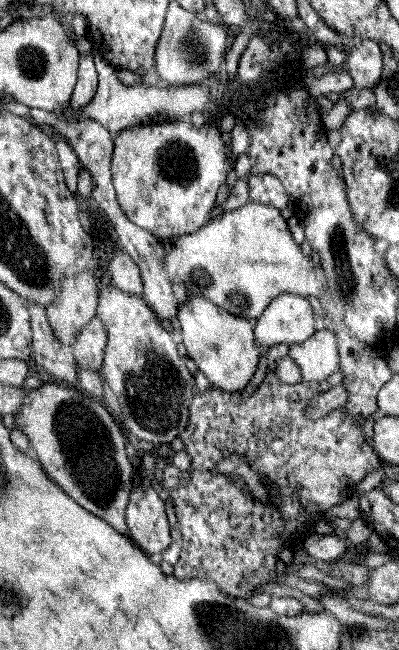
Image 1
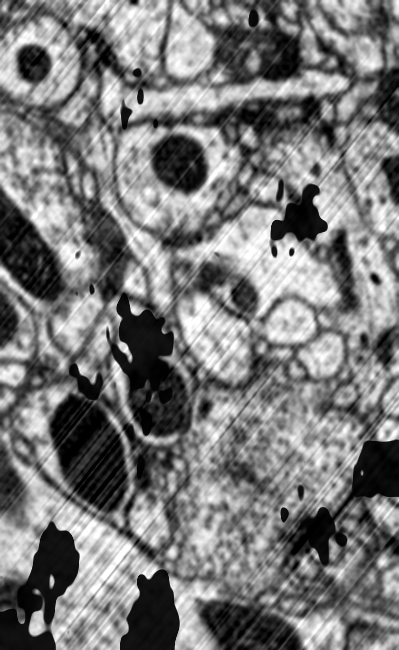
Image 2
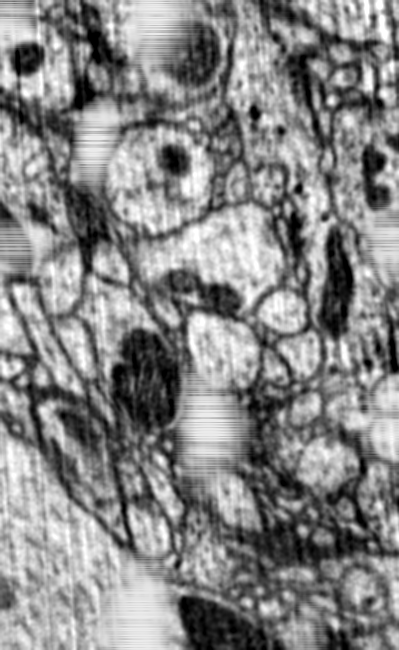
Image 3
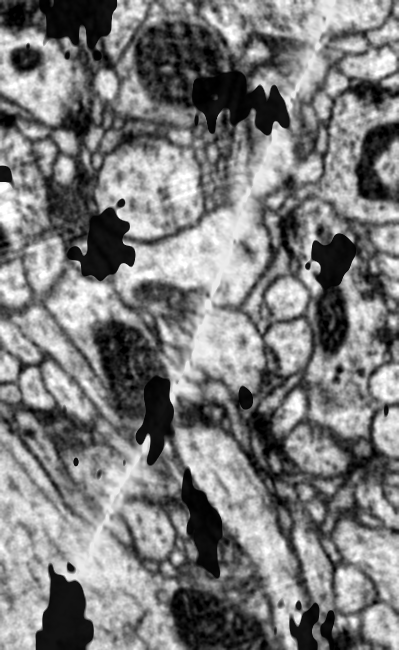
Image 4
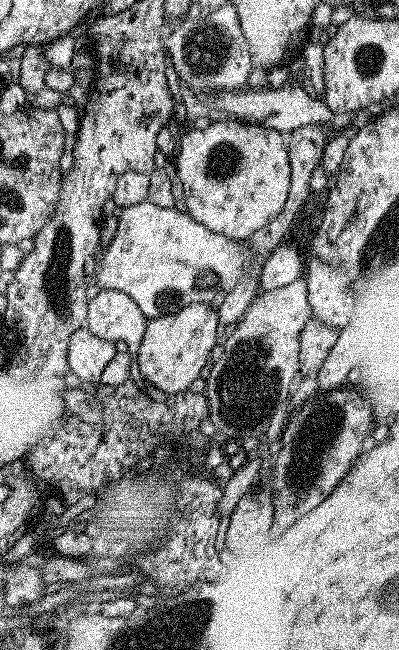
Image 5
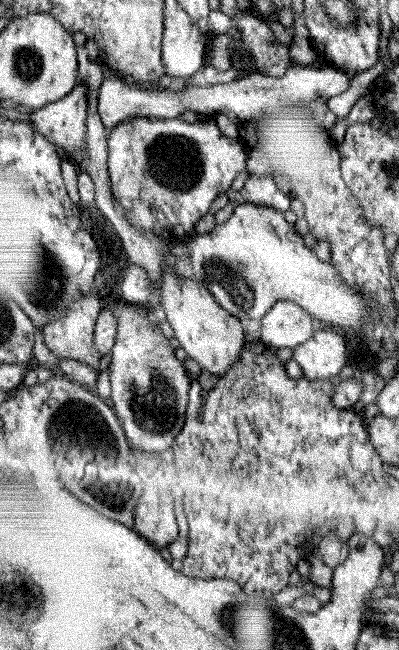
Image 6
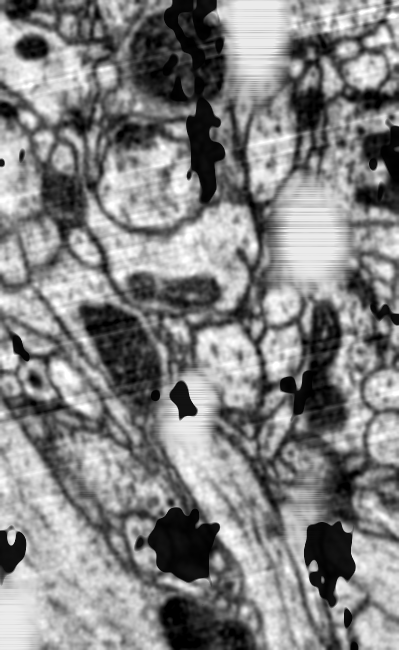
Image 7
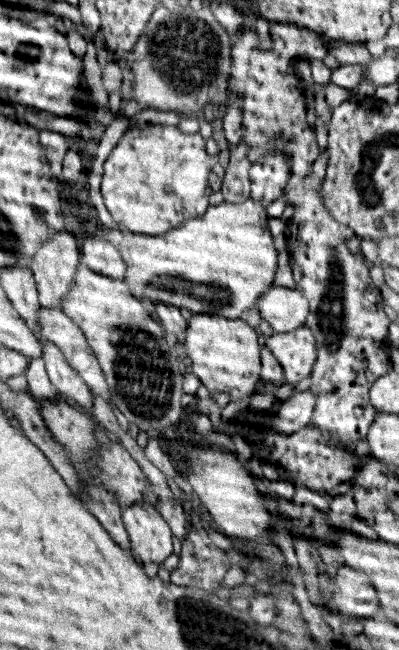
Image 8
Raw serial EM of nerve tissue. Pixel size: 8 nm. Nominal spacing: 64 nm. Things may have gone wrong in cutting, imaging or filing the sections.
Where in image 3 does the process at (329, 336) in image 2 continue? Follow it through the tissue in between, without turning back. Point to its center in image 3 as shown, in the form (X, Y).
(304, 353)

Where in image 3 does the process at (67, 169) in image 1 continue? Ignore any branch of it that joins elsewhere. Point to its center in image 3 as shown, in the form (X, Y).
(61, 149)

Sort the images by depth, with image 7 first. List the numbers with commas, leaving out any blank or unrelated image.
7, 4, 8, 3, 5, 1, 2, 6

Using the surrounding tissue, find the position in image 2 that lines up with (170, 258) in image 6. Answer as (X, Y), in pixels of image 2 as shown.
(177, 259)

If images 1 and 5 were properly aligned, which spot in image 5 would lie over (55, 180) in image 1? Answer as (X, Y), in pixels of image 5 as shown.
(343, 180)

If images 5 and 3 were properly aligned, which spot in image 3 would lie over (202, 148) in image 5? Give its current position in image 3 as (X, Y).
(196, 148)

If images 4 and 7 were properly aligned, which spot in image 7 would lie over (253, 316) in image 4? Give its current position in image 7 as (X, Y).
(250, 324)

